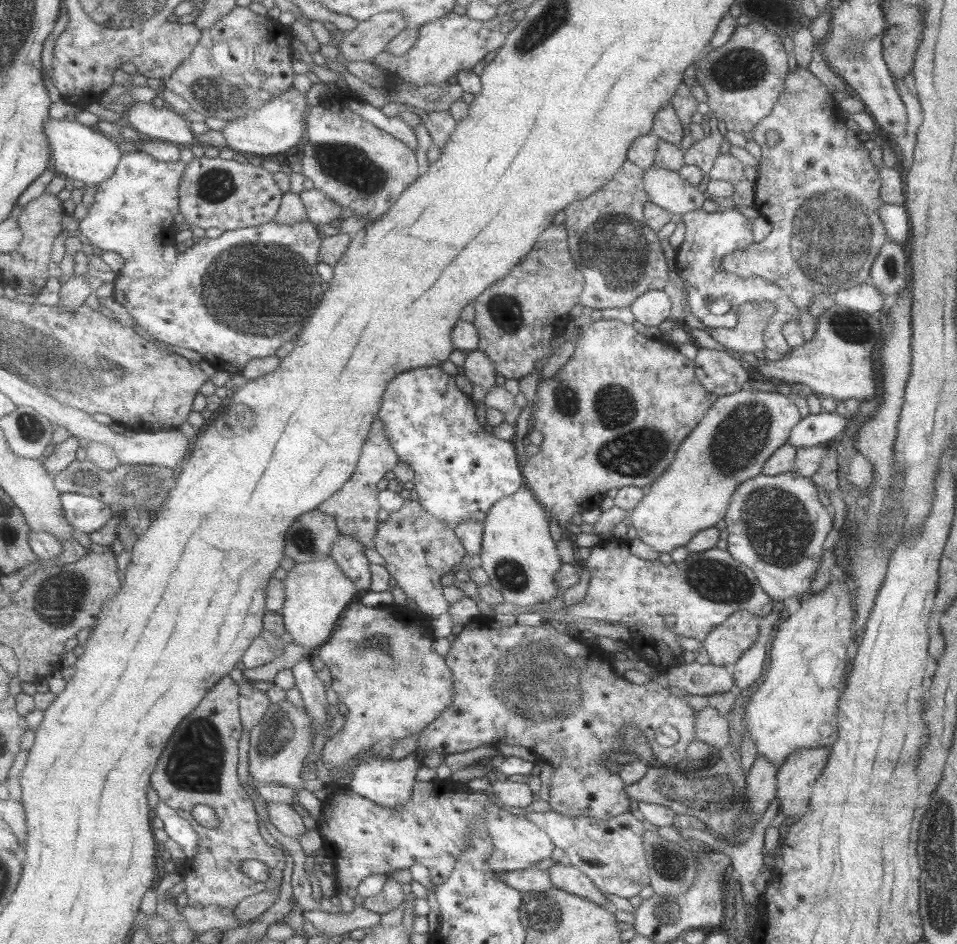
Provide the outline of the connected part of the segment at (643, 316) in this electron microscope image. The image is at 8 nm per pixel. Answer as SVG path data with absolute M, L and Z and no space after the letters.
M649 290L631 304L635 320L644 326L658 326L672 316L672 303L663 290Z

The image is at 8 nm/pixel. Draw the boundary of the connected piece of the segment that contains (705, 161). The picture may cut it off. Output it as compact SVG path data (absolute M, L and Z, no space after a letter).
M712 125L711 135L697 135L690 149L684 151L685 164L697 166L705 175L708 175L712 170L714 160L720 153L723 138L716 125Z

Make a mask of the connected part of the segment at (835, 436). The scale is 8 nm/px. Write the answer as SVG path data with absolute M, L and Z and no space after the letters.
M835 412L809 414L802 418L799 424L790 433L787 443L794 447L809 447L817 444L835 444L848 426L846 418Z

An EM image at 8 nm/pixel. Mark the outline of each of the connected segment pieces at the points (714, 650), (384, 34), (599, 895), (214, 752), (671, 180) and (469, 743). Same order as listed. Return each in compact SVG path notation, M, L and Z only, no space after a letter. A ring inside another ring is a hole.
M736 611L716 626L703 642L705 651L715 665L734 664L750 650L759 636L759 616Z
M401 11L381 13L371 20L361 22L340 45L346 62L353 60L371 61L382 54L390 43L406 29L412 28Z
M562 861L552 867L550 877L557 888L575 893L576 896L590 900L592 904L598 904L600 908L608 908L610 912L617 911L612 902L607 899L607 894L604 894L586 873L582 873L569 861Z
M229 675L223 678L207 694L199 708L178 727L153 774L153 786L160 800L187 818L200 836L200 854L190 860L183 871L189 905L196 908L222 906L236 911L244 901L262 892L280 894L284 870L288 866L289 854L286 850L268 844L262 836L260 814L238 770L240 744L245 731L240 697L238 681ZM198 804L207 804L216 810L220 825L216 828L202 826L194 818L194 808ZM248 860L264 862L271 869L269 880L260 882L244 873L244 864Z
M655 168L645 170L643 185L649 200L674 214L686 214L702 208L707 199L701 187L690 184L678 172Z
M498 621L492 622L492 624L472 622L470 626L466 625L466 629L463 631L458 638L453 640L450 653L446 656L447 663L451 665L451 669L455 672L457 679L455 682L455 702L452 703L452 706L448 707L434 723L430 723L428 728L420 733L418 749L424 747L427 751L433 750L438 753L444 752L451 755L457 752L468 752L468 750L480 748L480 746L484 746L484 744L491 744L494 747L498 747L501 744L525 746L553 767L554 773L551 776L552 787L550 787L552 799L550 800L550 804L554 810L572 817L590 816L592 818L599 818L600 820L610 820L623 812L630 811L630 802L632 800L631 797L627 795L627 792L622 792L622 790L624 790L622 778L608 778L608 770L602 768L602 760L606 760L606 752L624 753L624 736L622 733L624 727L634 725L643 732L643 735L651 744L654 759L657 759L660 765L674 767L676 765L687 764L686 748L688 748L690 742L696 738L697 713L695 710L691 708L690 704L688 704L683 697L675 696L670 689L664 688L663 685L660 685L660 683L655 680L650 680L647 684L639 685L633 681L626 680L623 676L618 677L618 675L616 675L616 668L612 665L614 661L613 657L607 658L601 652L604 646L586 644L584 638L571 638L570 636L566 636L566 634L560 634L549 622L538 627L522 624L505 626L501 625ZM663 724L670 724L670 726L673 726L679 732L679 739L675 745L671 747L663 747L654 737L654 732Z

